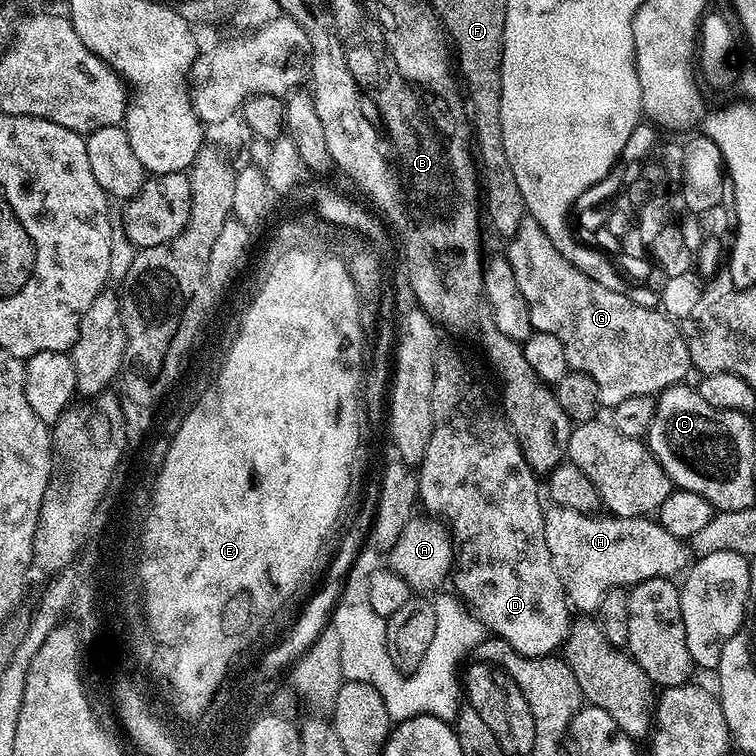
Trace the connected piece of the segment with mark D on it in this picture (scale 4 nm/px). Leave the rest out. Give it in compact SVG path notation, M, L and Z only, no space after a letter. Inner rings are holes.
M441 343L434 358L432 433L418 471L419 499L432 514L444 512L454 541L455 591L474 609L477 619L493 637L507 640L523 656L553 655L568 639L570 605L546 547L545 505L540 505L542 484L516 441L503 415L488 405L468 364L448 345Z

